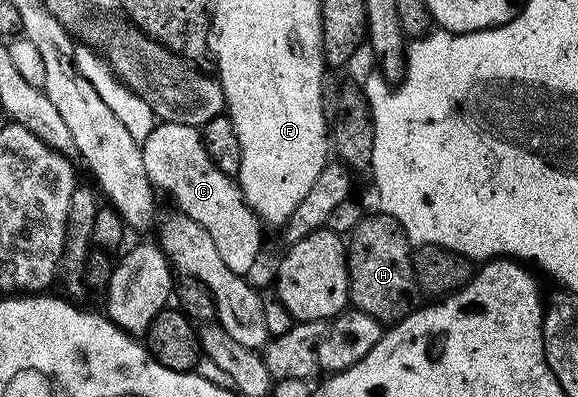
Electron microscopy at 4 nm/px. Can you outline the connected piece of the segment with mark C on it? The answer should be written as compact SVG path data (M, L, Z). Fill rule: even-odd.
M160 121L151 129L149 136L141 145L145 172L156 191L163 193L164 190L165 193L171 194L172 200L179 205L178 213L189 216L197 224L201 224L201 228L205 228L209 236L213 236L213 244L217 244L217 252L221 252L221 260L225 260L225 264L229 264L233 272L244 276L250 275L250 270L254 268L255 261L259 258L259 245L263 242L264 227L261 225L259 215L245 200L238 181L232 175L221 172L221 168L217 168L213 160L209 160L209 152L205 152L202 133L194 126Z

